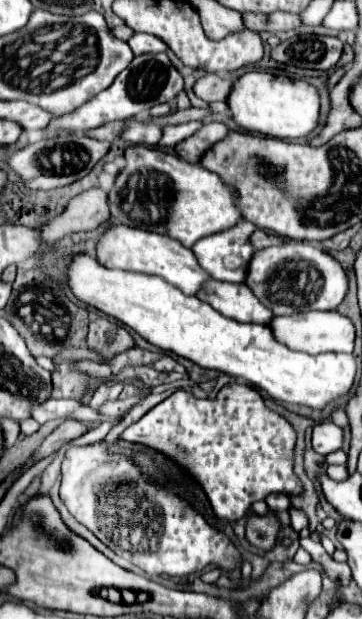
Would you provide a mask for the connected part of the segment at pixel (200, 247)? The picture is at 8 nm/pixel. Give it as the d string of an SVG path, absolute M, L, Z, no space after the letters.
M242 221L232 227L232 231L220 231L220 235L210 235L208 239L200 239L196 247L192 247L192 253L196 255L200 267L212 275L212 279L218 281L228 281L228 283L244 283L246 271L248 271L248 261L254 255L254 247L250 245L250 235L256 229L254 223Z

